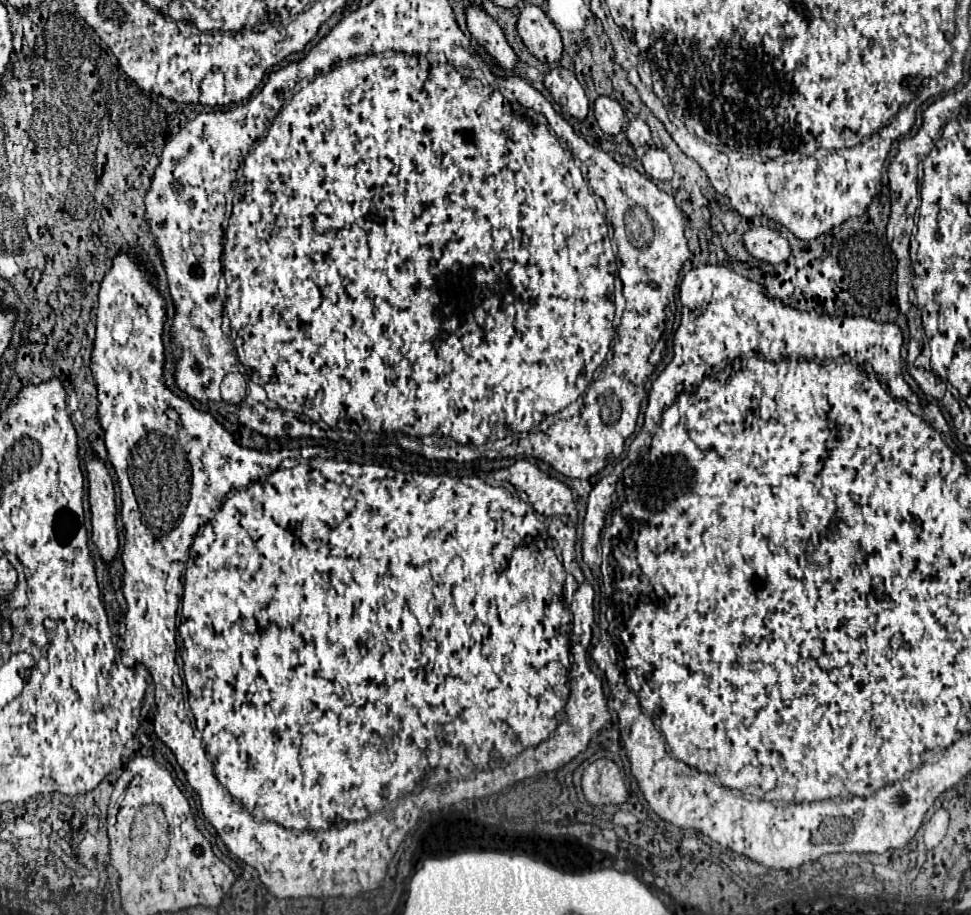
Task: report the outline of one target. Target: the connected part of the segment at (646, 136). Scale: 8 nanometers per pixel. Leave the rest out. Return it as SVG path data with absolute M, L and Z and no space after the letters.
M631 119L627 129L625 129L625 135L627 139L631 141L633 147L641 147L641 145L647 145L647 141L651 139L651 133L649 133L649 127L641 121L641 119Z

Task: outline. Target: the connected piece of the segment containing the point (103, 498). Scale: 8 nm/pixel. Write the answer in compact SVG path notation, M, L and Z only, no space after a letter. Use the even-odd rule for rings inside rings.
M95 455L85 457L87 479L89 479L89 503L91 503L91 537L99 547L105 561L111 561L117 547L117 525L115 525L115 489L113 479L103 461Z

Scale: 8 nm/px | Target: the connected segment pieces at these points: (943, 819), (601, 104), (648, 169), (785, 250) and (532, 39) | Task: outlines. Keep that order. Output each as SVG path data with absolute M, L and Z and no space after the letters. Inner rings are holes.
M937 809L935 813L933 813L933 817L931 817L931 821L927 821L925 823L925 845L929 847L929 849L933 849L935 845L939 845L941 843L941 839L945 837L945 833L947 833L947 825L949 825L949 811L947 809Z
M597 97L595 101L595 119L599 123L599 127L603 129L603 133L609 135L617 135L623 129L623 109L621 105L611 99L611 97Z
M657 147L649 149L641 161L643 161L645 173L647 173L651 179L669 181L669 179L673 177L671 159L669 159L669 155L667 155L663 149L657 149Z
M771 225L749 227L743 233L743 245L755 259L761 259L767 263L781 263L791 253L783 233Z
M527 3L519 13L517 31L529 53L539 61L557 63L561 59L561 35L541 7Z

